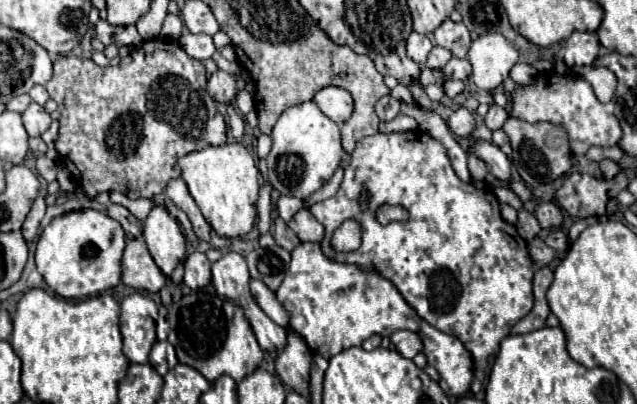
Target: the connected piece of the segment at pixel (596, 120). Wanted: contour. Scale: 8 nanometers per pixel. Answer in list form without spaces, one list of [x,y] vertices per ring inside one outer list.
[[[539,77],[533,85],[519,87],[513,93],[511,115],[515,115],[517,119],[523,119],[523,121],[529,121],[529,123],[549,121],[549,123],[565,127],[569,133],[571,151],[575,155],[585,155],[591,145],[613,147],[619,143],[621,129],[619,129],[619,121],[615,121],[613,109],[615,109],[615,101],[601,103],[595,97],[593,87],[585,79],[563,77],[563,79],[551,81],[547,77]]]

